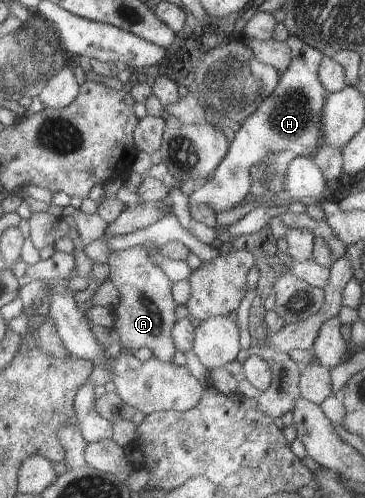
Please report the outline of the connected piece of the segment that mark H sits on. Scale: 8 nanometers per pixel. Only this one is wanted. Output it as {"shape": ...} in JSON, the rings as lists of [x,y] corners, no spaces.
{"shape":[[[288,35],[284,42],[291,51],[291,60],[286,71],[279,74],[279,80],[272,93],[264,99],[238,127],[226,155],[206,179],[189,194],[187,205],[204,203],[214,213],[232,209],[242,204],[250,189],[250,167],[258,161],[267,161],[276,151],[296,151],[304,147],[318,147],[319,117],[327,91],[318,81],[317,71],[323,55],[310,44]]]}

